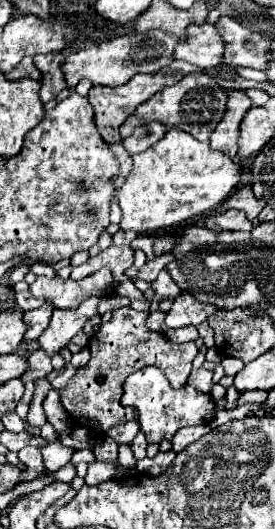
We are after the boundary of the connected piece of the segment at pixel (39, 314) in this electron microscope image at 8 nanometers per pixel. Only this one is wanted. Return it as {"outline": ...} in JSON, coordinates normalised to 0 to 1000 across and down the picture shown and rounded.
{"outline":[[[164,573],[164,577],[149,577],[149,580],[91,592],[91,607],[113,614],[105,626],[91,629],[91,641],[98,645],[135,641],[171,622],[171,614],[185,607],[185,592],[193,592],[193,580],[178,573]]]}

